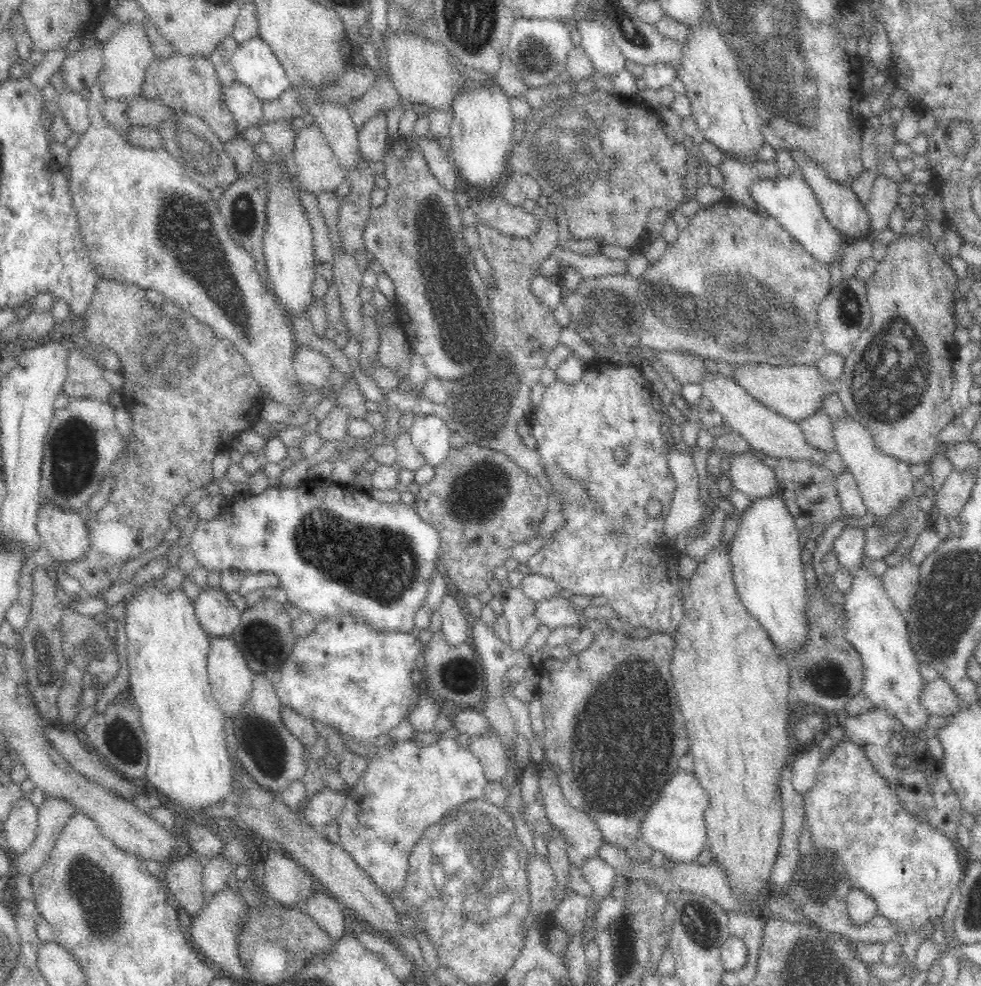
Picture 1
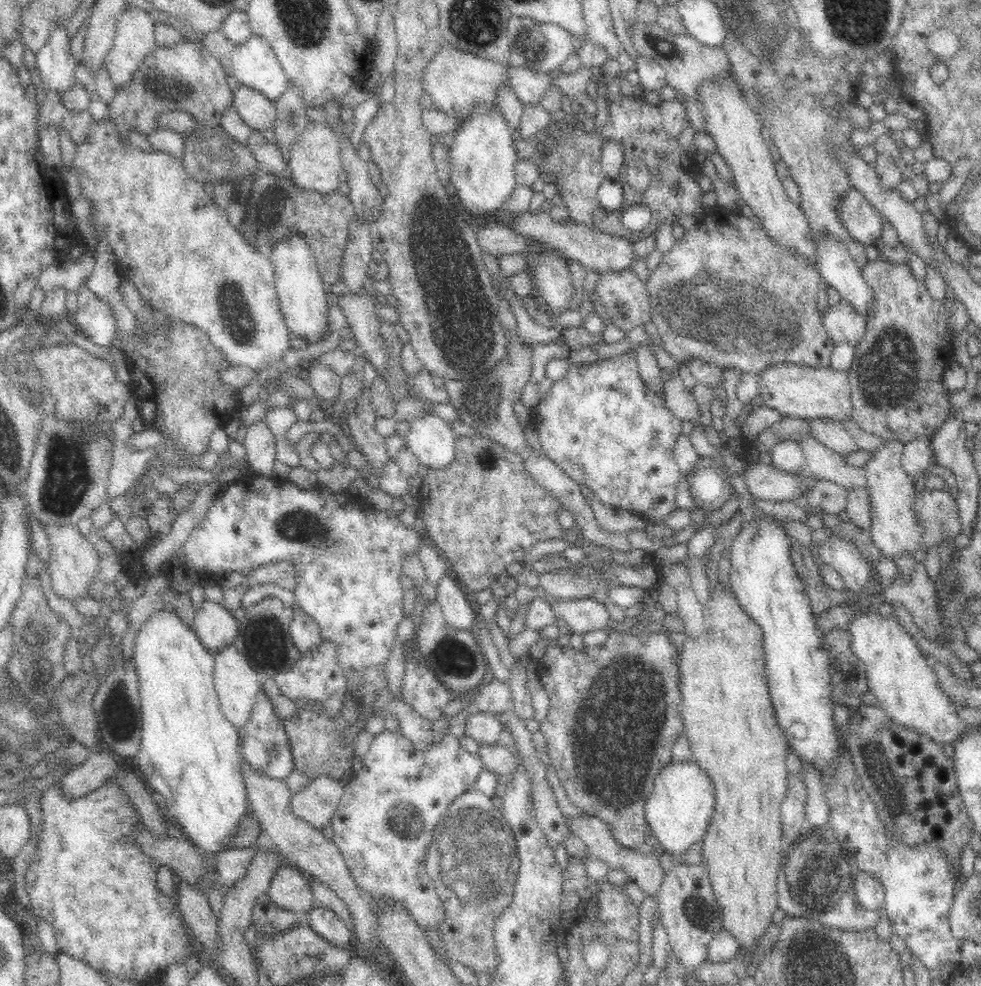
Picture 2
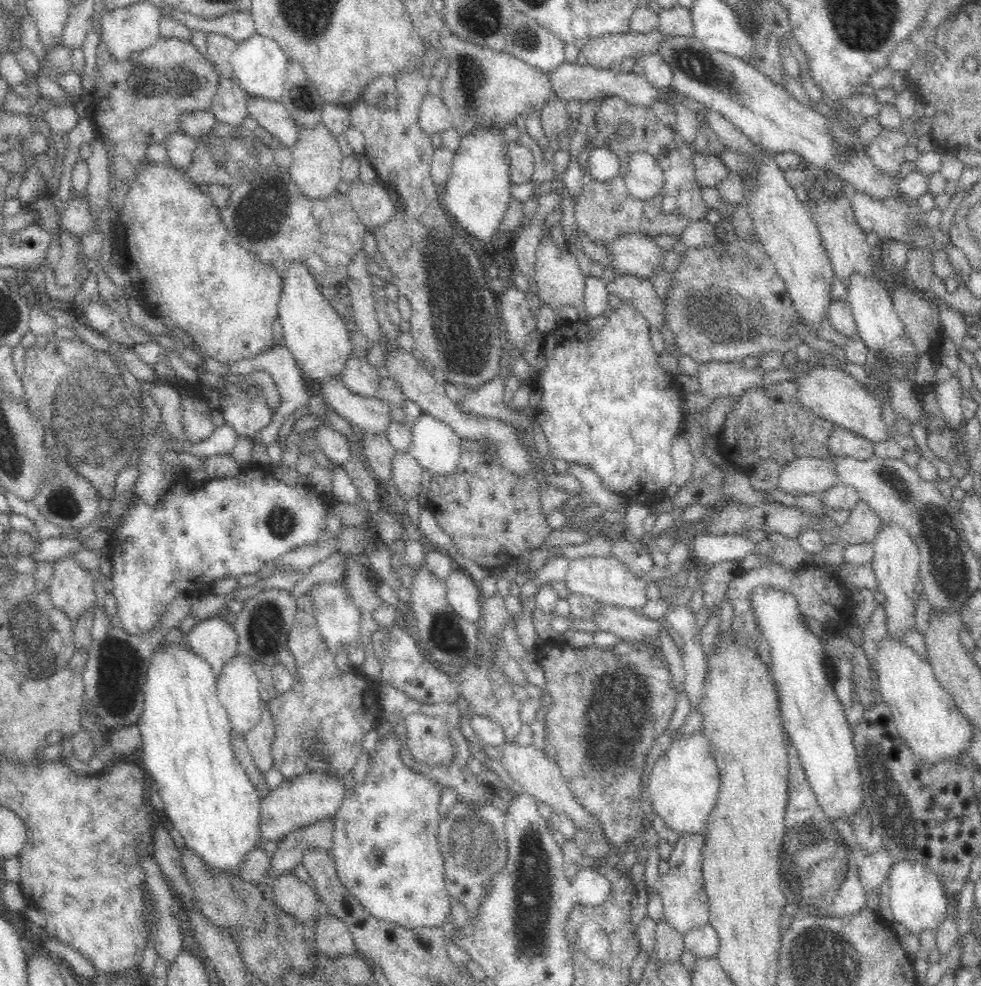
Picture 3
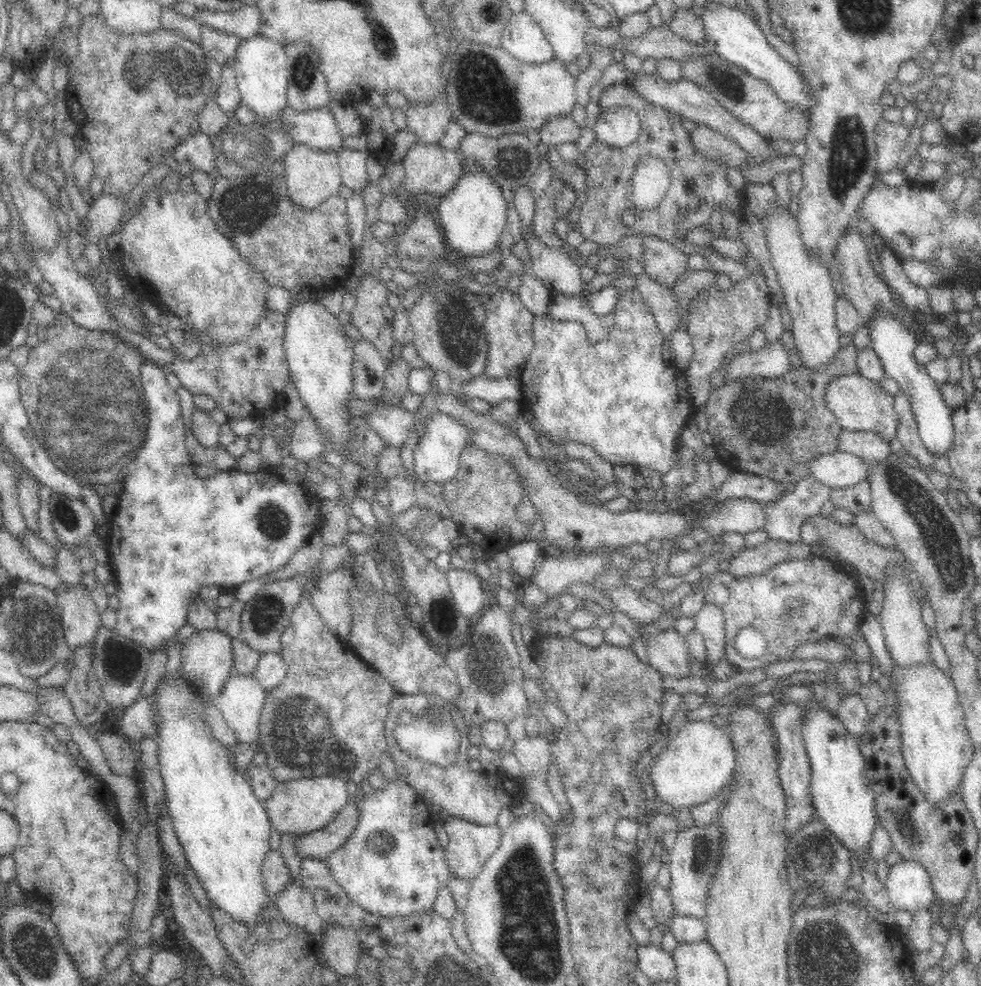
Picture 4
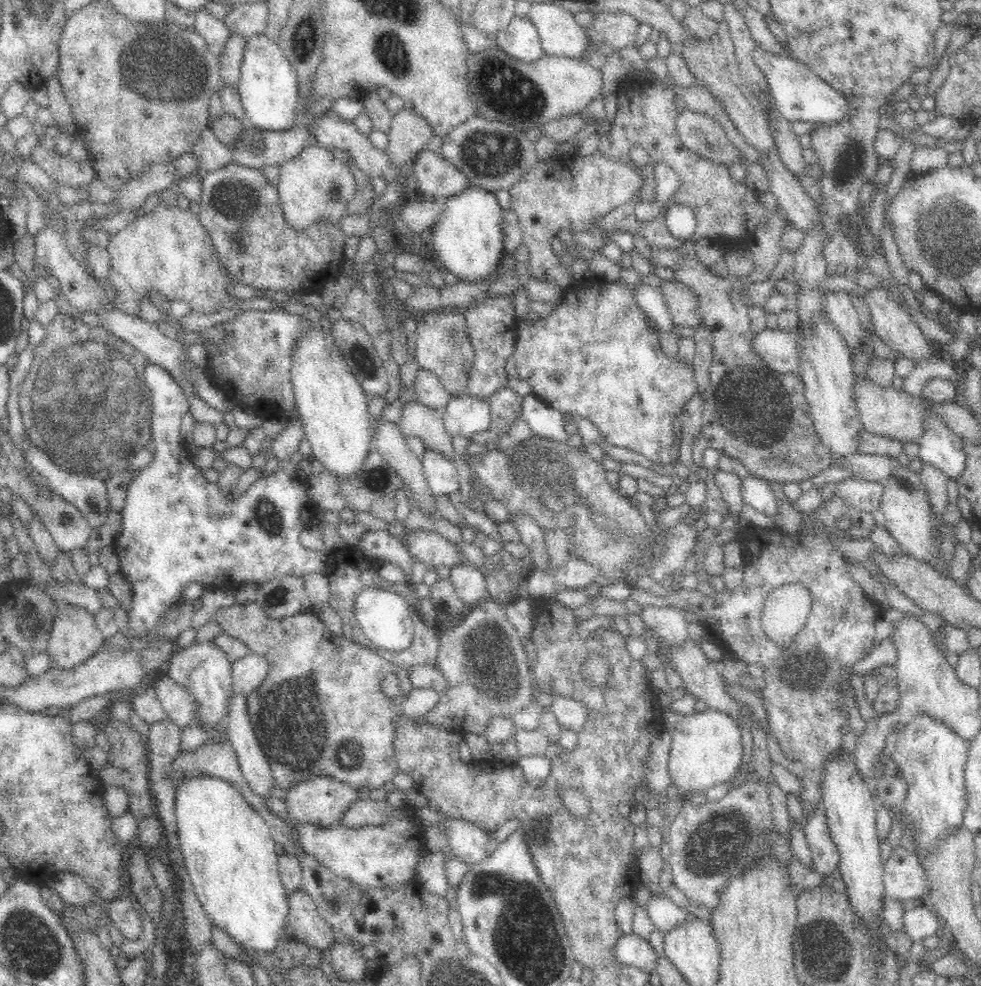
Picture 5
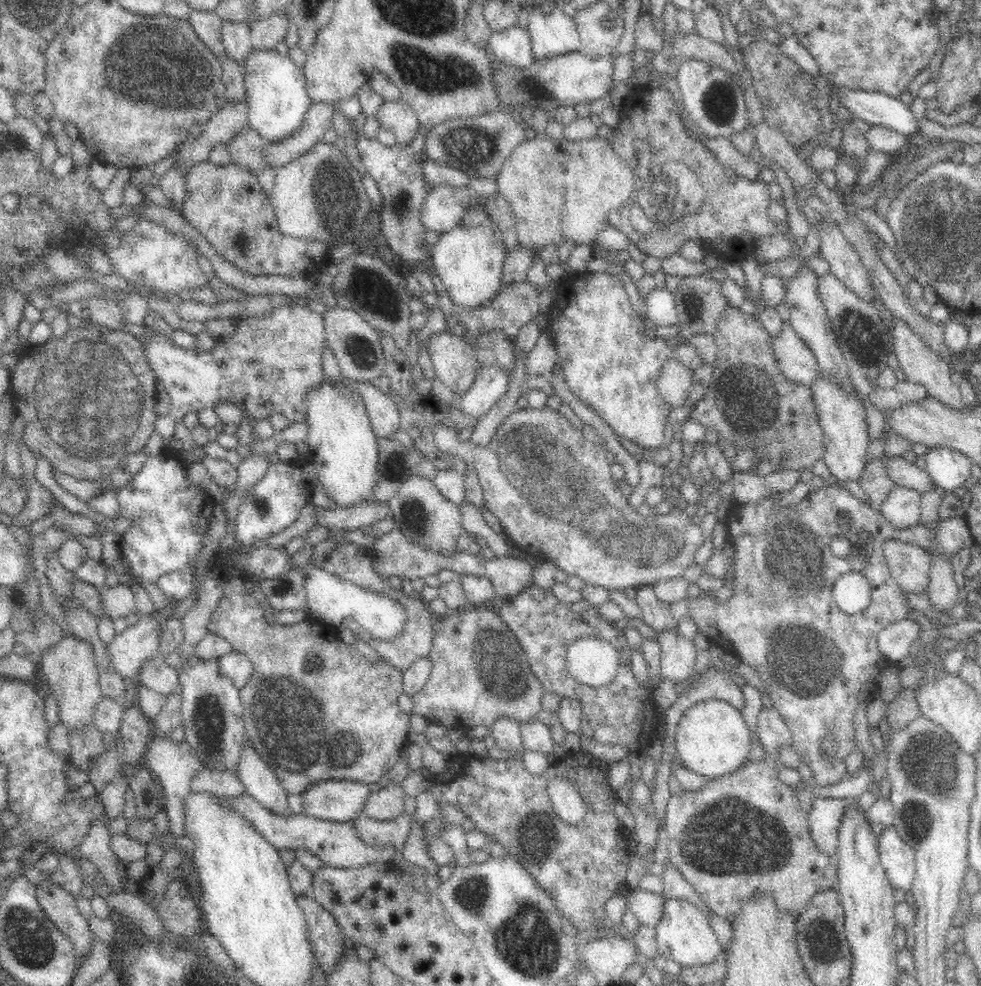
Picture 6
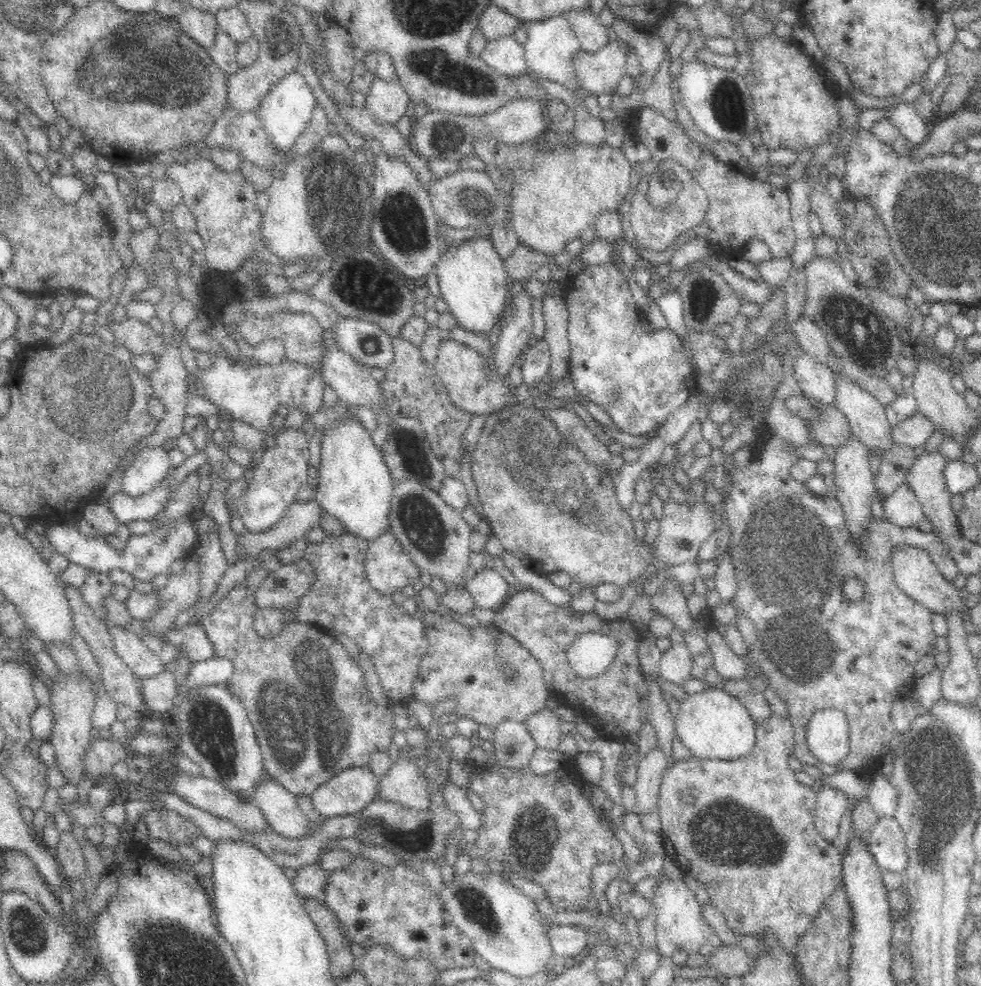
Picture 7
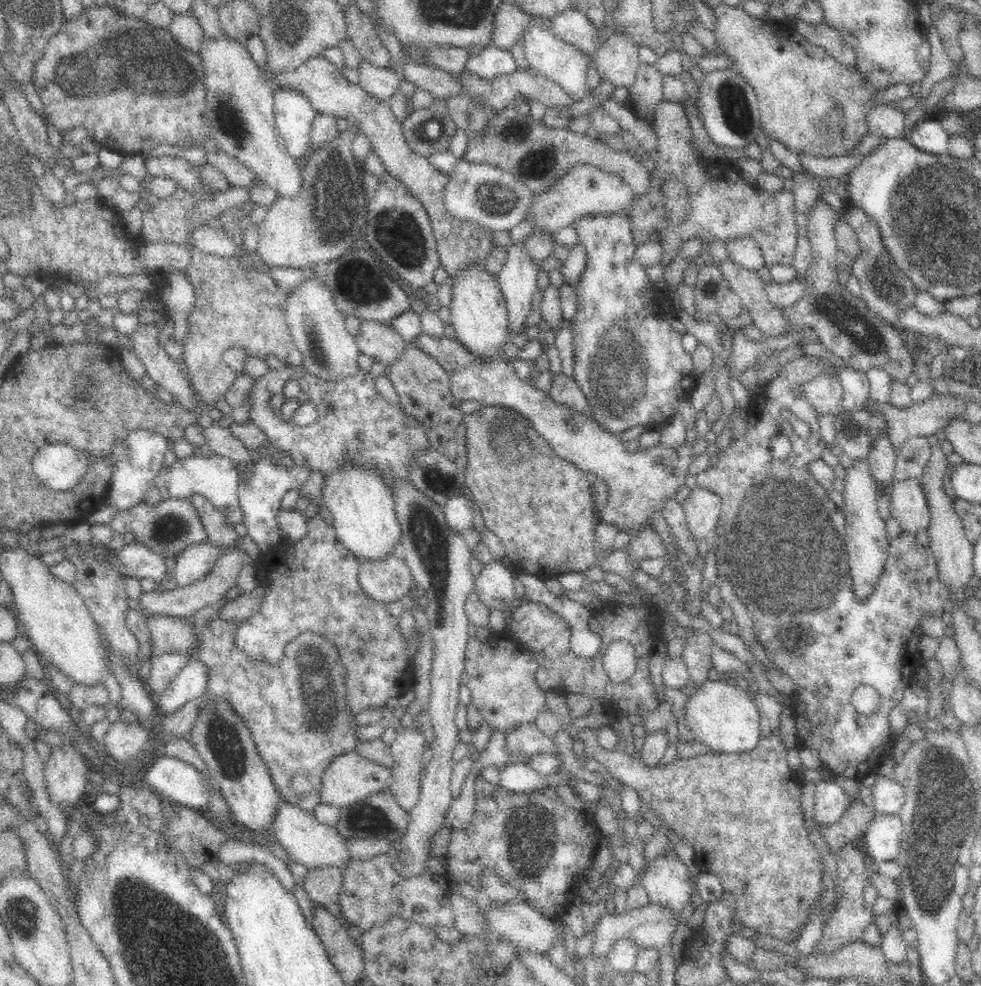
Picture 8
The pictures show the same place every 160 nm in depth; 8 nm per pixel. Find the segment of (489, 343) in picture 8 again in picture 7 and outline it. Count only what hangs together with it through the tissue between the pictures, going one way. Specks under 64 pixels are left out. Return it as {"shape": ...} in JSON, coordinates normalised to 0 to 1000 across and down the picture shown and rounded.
{"shape":[[[484,238],[483,241],[456,249],[444,264],[441,275],[446,281],[450,300],[467,330],[483,337],[497,337],[515,308],[520,287],[517,284],[515,265],[499,241]]]}

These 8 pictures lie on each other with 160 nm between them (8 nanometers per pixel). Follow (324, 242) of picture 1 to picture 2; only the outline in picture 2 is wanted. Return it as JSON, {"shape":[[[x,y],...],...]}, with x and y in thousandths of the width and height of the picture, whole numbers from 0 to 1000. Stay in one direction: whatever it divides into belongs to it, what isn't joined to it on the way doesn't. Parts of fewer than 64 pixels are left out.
{"shape":[[[256,133],[251,152],[257,155],[263,163],[264,175],[271,175],[298,184],[295,166],[288,161],[281,145],[275,141],[272,135]]]}

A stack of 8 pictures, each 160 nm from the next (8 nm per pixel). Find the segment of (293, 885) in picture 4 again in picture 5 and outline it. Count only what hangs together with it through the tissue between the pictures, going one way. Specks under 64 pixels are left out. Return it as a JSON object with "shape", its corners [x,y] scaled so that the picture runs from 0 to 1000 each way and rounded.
{"shape":[[[301,904],[293,908],[293,939],[312,961],[320,960],[326,965],[335,962],[341,948],[337,940],[324,928],[316,909],[309,904]]]}

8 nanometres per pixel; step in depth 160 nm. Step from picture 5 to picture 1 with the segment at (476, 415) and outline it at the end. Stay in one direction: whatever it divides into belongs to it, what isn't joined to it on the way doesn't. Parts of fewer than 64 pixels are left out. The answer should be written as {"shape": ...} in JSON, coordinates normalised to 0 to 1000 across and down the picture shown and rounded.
{"shape":[[[427,419],[417,435],[422,453],[432,462],[435,471],[444,476],[460,458],[458,431],[450,422]]]}

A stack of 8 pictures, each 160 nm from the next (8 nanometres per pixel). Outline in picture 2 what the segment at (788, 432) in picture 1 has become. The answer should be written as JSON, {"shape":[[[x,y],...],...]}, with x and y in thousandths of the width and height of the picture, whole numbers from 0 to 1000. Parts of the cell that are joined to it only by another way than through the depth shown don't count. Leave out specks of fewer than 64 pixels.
{"shape":[[[826,442],[809,447],[815,452],[821,466],[821,475],[834,486],[854,490],[860,496],[883,495],[883,485],[879,475],[865,475],[857,461],[851,460]]]}

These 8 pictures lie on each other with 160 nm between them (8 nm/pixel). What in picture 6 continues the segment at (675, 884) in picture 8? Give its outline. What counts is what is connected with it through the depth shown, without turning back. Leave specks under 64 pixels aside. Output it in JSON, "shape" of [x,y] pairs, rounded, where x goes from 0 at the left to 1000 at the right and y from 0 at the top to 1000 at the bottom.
{"shape":[[[679,913],[675,933],[669,941],[672,969],[681,971],[695,982],[716,982],[732,976],[738,961],[723,937],[720,927],[699,913]]]}

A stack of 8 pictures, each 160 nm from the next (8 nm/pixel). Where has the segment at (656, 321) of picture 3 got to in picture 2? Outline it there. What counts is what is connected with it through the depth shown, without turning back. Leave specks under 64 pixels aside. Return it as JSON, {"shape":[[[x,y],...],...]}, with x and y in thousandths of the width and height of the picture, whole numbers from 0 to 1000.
{"shape":[[[644,273],[611,277],[606,295],[608,295],[608,303],[612,305],[612,309],[618,315],[618,328],[622,327],[628,333],[640,338],[648,331],[663,327],[663,309],[659,289]]]}

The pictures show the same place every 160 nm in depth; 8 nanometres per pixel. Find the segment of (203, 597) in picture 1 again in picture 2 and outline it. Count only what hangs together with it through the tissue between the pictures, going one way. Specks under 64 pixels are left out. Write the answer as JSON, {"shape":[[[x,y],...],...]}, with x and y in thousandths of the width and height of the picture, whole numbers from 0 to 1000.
{"shape":[[[210,609],[199,619],[196,636],[204,651],[218,663],[241,647],[244,632],[226,612]]]}

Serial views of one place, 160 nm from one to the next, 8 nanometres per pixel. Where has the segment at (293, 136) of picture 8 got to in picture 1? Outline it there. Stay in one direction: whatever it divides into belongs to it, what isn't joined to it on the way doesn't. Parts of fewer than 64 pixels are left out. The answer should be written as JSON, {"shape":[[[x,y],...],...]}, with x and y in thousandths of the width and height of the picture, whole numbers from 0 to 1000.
{"shape":[[[264,37],[242,47],[235,59],[240,82],[250,86],[267,103],[275,103],[297,90],[288,65]]]}

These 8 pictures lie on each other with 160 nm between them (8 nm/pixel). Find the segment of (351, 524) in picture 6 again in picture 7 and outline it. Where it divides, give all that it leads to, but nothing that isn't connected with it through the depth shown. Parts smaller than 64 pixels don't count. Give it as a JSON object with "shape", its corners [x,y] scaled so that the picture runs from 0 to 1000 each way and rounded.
{"shape":[[[320,505],[314,509],[304,508],[298,511],[292,521],[277,535],[266,541],[254,540],[244,545],[242,560],[245,568],[248,561],[260,563],[270,557],[292,558],[294,554],[298,554],[303,548],[312,544],[319,535],[328,535],[327,527],[330,520],[332,519],[321,509]]]}

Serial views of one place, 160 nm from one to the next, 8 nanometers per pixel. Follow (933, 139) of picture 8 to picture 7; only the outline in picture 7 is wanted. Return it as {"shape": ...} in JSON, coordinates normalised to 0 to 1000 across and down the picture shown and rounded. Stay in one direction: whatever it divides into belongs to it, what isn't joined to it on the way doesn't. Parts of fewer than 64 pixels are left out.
{"shape":[[[920,102],[907,105],[902,110],[891,108],[891,111],[895,111],[895,113],[901,111],[901,121],[905,121],[917,133],[917,136],[924,142],[928,142],[930,146],[938,146],[946,140],[944,124],[934,115],[931,105]]]}

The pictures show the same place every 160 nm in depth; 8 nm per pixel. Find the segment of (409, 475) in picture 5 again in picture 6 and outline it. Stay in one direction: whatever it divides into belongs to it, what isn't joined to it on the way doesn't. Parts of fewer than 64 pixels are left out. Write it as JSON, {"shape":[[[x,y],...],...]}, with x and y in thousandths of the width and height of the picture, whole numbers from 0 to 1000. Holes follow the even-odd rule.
{"shape":[[[347,383],[348,388],[364,398],[372,408],[376,428],[384,447],[404,447],[404,439],[408,438],[409,429],[401,404],[388,398],[380,388],[368,388]],[[428,482],[418,483],[409,491],[406,500],[397,508],[397,511],[404,535],[418,548],[432,556],[449,559],[453,563],[466,558],[465,548],[472,537],[468,513],[454,507],[438,486]]]}

